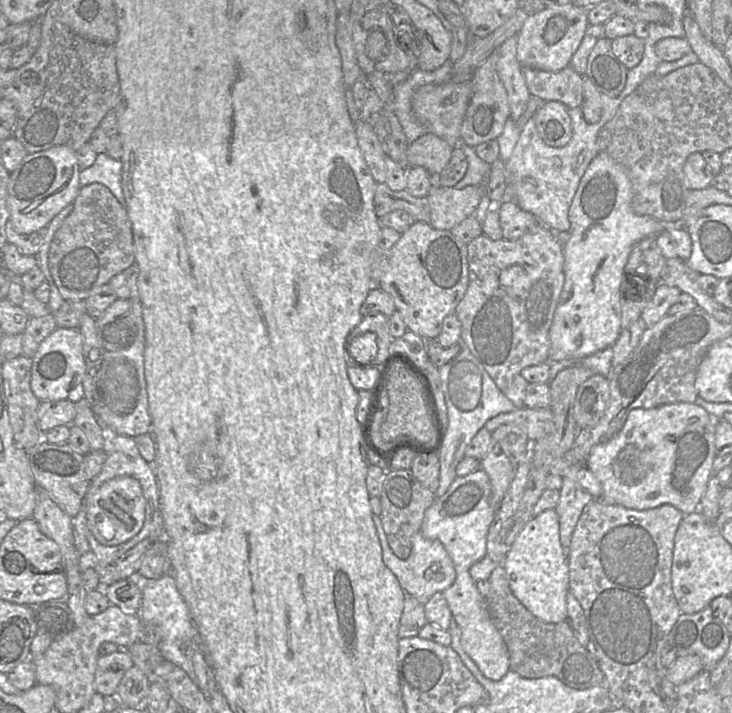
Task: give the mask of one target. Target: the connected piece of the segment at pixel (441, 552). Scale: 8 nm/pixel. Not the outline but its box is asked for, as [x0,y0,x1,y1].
[373,514,456,605]

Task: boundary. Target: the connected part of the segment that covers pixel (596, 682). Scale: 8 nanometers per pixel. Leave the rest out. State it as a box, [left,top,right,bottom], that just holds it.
[486,564,605,690]

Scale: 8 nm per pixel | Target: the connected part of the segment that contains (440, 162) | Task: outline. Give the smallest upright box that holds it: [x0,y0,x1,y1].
[408,133,453,174]

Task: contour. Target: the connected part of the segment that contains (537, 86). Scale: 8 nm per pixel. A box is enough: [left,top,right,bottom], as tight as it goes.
[522,66,584,108]

